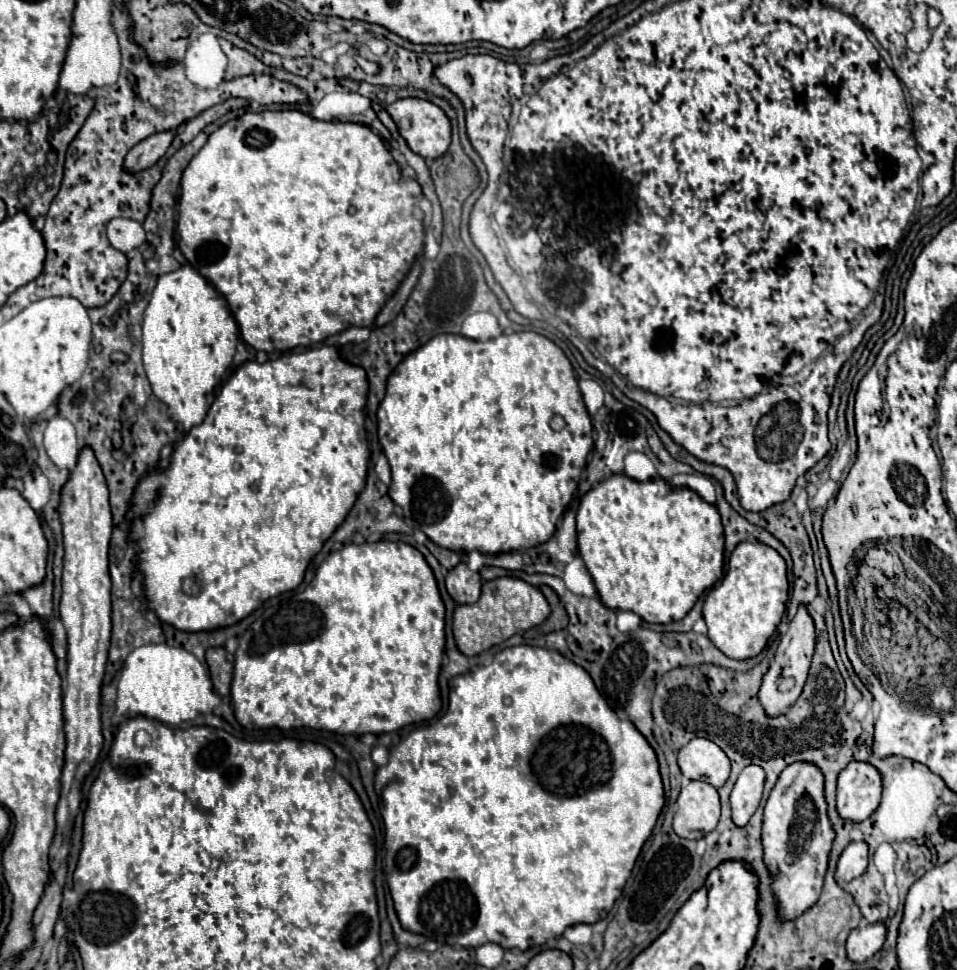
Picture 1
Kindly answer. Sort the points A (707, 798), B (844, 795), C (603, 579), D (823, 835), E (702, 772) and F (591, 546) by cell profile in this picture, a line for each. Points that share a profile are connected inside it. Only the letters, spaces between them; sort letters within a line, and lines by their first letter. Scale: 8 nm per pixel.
A
B
C F
D
E

